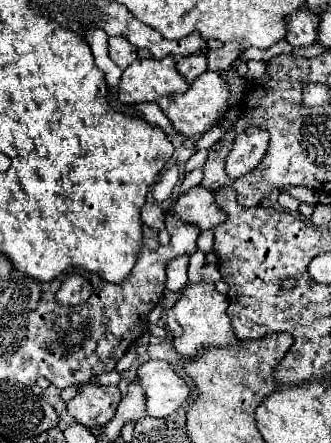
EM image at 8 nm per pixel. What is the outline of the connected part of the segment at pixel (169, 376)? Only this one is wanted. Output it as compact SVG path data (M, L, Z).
M149 360L137 372L147 396L149 416L165 418L193 396L193 388L165 360Z

